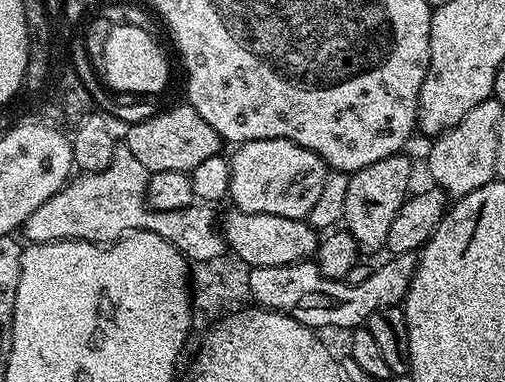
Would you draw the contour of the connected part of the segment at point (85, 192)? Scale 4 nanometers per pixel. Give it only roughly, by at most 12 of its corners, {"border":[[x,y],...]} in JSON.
{"border":[[117,144],[27,216],[29,244],[163,236],[226,254],[212,205],[147,208],[150,173]]}

